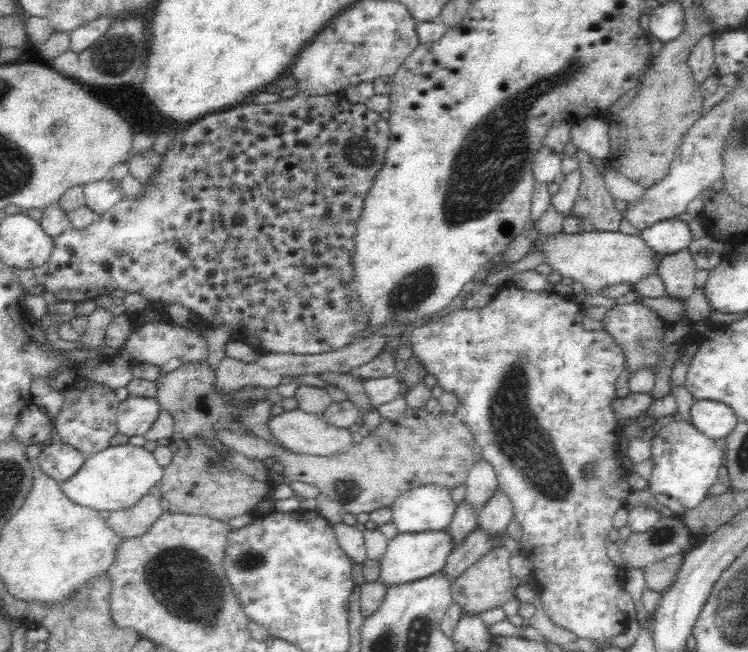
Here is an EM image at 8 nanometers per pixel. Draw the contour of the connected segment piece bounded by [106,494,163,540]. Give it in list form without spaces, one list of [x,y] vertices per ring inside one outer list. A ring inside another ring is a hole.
[[[150,494],[126,510],[112,512],[107,519],[107,526],[124,540],[143,536],[163,514],[161,500]]]

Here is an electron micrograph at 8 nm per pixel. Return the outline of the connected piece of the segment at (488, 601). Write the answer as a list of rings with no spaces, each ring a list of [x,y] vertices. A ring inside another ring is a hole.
[[[499,547],[472,564],[465,572],[462,572],[462,576],[458,576],[452,583],[451,595],[453,600],[462,606],[465,612],[478,614],[508,602],[517,585],[509,566],[511,557],[512,553],[508,552],[505,547]]]

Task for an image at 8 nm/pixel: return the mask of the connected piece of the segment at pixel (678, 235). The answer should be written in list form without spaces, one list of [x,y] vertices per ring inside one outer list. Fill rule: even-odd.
[[[677,217],[659,220],[641,231],[640,235],[652,251],[664,255],[687,248],[693,237],[688,225]]]

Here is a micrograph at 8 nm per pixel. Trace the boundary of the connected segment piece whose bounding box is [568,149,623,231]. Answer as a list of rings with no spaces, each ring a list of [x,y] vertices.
[[[577,149],[578,171],[581,174],[581,185],[576,204],[568,212],[570,217],[581,218],[579,224],[596,231],[618,231],[623,218],[614,207],[614,200],[606,186],[602,171],[584,152]]]

